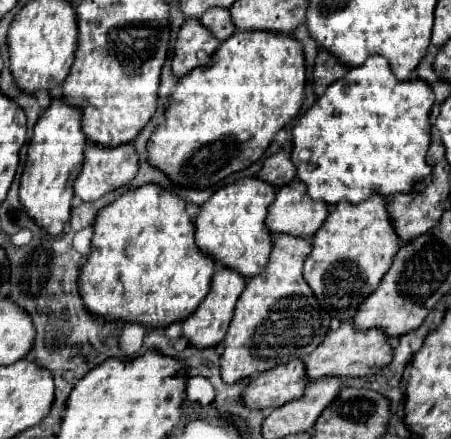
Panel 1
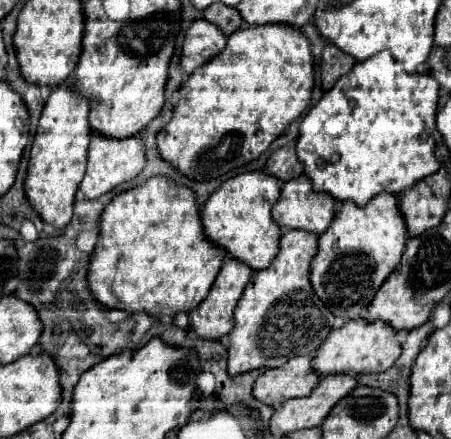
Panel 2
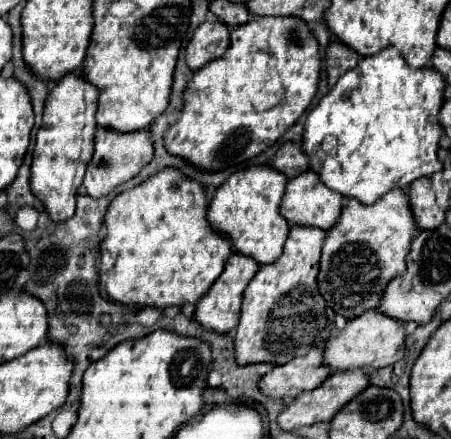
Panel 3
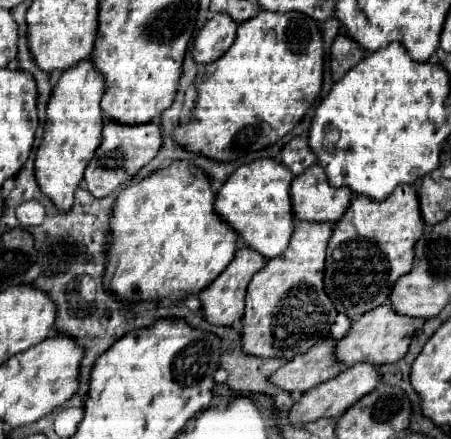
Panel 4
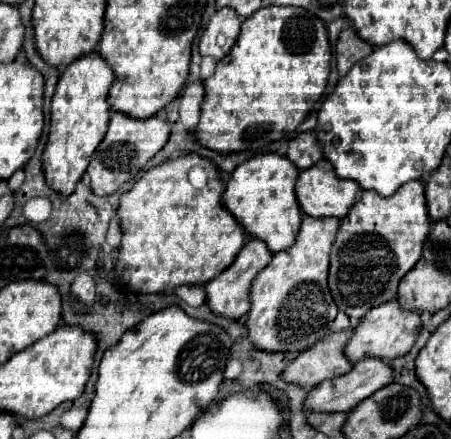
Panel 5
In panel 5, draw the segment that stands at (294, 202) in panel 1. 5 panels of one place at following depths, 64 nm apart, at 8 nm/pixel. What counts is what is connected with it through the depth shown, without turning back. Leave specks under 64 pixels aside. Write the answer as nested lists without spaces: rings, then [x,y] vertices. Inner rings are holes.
[[[326,158],[316,162],[312,168],[302,170],[296,186],[302,212],[314,218],[344,218],[360,192],[360,184],[356,184],[356,180],[338,178]]]

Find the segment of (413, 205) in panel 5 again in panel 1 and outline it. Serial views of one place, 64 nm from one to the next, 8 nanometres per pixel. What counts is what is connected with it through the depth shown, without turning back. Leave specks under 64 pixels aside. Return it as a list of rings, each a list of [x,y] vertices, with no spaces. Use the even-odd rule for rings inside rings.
[[[370,196],[364,204],[340,202],[312,238],[312,252],[304,262],[304,278],[314,290],[316,300],[320,300],[320,306],[330,316],[348,322],[360,304],[378,288],[398,250],[400,238],[390,220],[388,200],[384,196]]]

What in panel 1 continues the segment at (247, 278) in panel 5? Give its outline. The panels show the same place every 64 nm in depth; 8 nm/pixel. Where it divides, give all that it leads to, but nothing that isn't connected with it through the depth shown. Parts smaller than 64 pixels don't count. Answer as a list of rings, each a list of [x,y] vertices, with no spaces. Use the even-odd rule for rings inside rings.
[[[220,266],[216,268],[214,276],[212,276],[212,286],[210,286],[210,292],[208,296],[202,300],[202,304],[196,308],[196,312],[192,312],[186,320],[184,320],[184,328],[182,328],[182,336],[188,338],[188,342],[192,346],[216,346],[224,340],[226,332],[228,332],[228,326],[230,326],[230,320],[232,320],[232,314],[234,314],[234,304],[238,300],[238,296],[242,294],[246,286],[246,280],[240,272],[232,272],[232,268],[228,266]]]

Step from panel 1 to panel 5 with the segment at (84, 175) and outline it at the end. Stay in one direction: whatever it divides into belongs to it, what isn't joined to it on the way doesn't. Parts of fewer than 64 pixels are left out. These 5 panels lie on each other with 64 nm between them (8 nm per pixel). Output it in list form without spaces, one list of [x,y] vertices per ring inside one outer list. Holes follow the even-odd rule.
[[[112,112],[108,132],[100,142],[100,146],[96,148],[96,152],[92,154],[86,170],[90,176],[90,188],[98,196],[114,194],[118,188],[122,188],[122,184],[130,182],[158,150],[164,148],[168,136],[170,136],[170,122],[162,114],[150,116],[148,120],[136,120],[132,116],[124,116],[122,112]]]

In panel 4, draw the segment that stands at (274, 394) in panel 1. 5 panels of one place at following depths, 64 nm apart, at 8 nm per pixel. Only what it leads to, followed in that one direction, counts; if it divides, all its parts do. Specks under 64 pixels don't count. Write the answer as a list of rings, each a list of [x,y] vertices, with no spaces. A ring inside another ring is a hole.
[[[334,338],[314,344],[306,354],[294,356],[290,362],[278,368],[270,382],[294,396],[300,396],[320,382],[336,378],[344,370],[342,362],[336,358],[336,344],[338,340]]]

